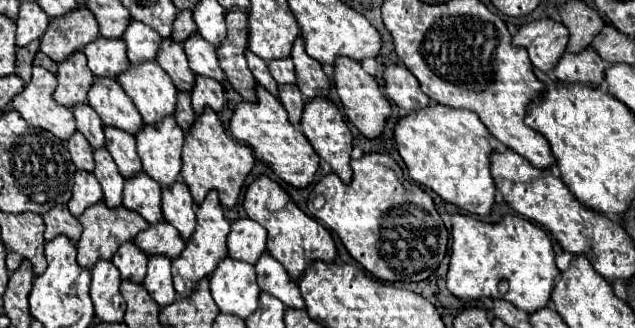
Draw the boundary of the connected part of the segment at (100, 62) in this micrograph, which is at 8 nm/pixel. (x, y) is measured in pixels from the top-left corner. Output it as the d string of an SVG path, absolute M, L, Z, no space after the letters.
M97 37L89 43L83 53L87 55L87 65L95 77L117 79L123 71L129 69L129 59L125 57L125 41L123 39L103 39Z

